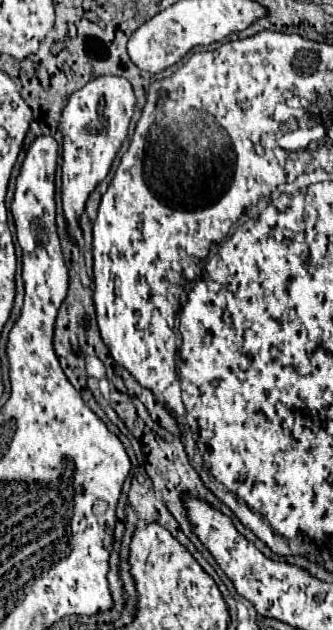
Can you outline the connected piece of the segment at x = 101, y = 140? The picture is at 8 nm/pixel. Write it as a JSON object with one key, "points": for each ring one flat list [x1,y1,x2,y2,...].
{"points":[[98,77,86,83,80,91,74,91,62,111,60,127,64,135,64,165,62,165,62,203,64,203,64,221,66,221,66,231,74,243,80,241,82,229,80,229,80,215,84,213,84,205,88,201,88,195,96,189,100,181,108,175,112,161,122,145,122,141,128,135,128,123,134,113,134,91,130,89,128,83,124,83,120,77]]}

